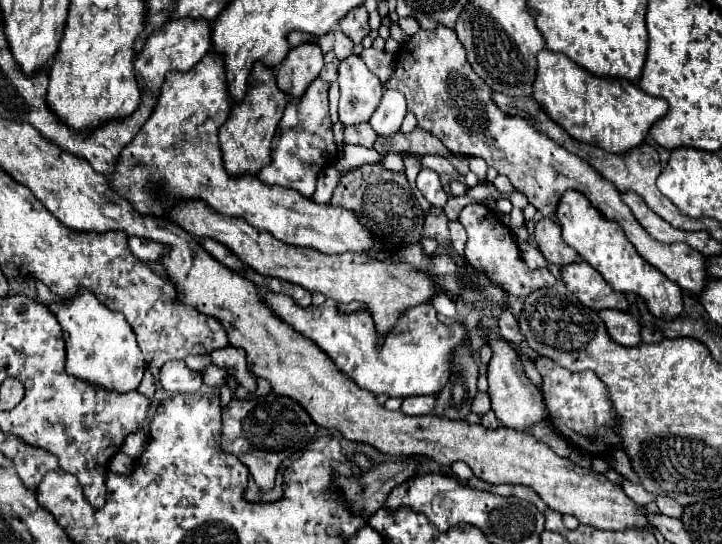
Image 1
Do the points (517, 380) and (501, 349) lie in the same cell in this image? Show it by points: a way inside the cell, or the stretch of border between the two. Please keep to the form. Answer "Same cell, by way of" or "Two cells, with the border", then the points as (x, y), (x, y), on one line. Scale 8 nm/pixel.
Same cell, by way of (505, 365)

